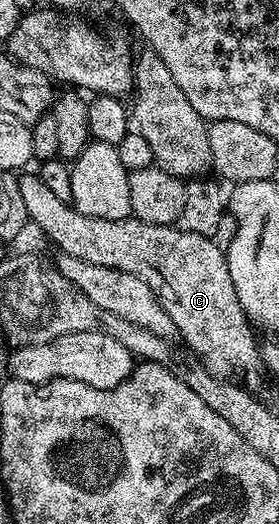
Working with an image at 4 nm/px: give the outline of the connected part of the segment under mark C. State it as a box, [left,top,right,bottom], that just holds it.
[18,173,260,380]

